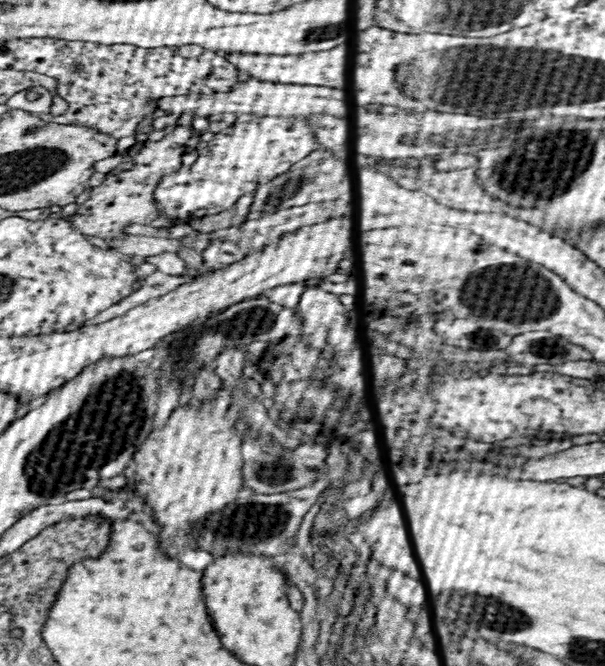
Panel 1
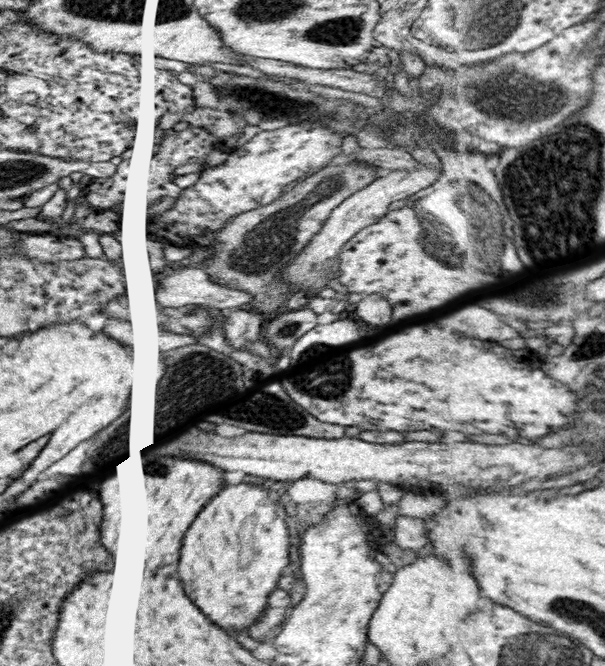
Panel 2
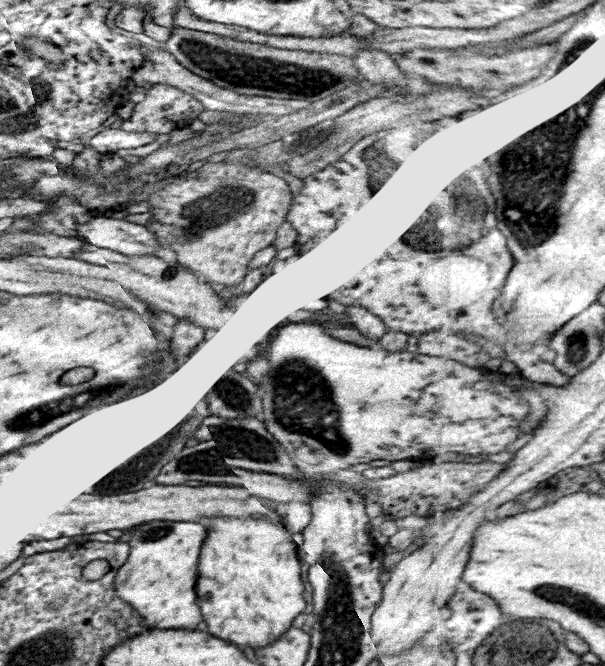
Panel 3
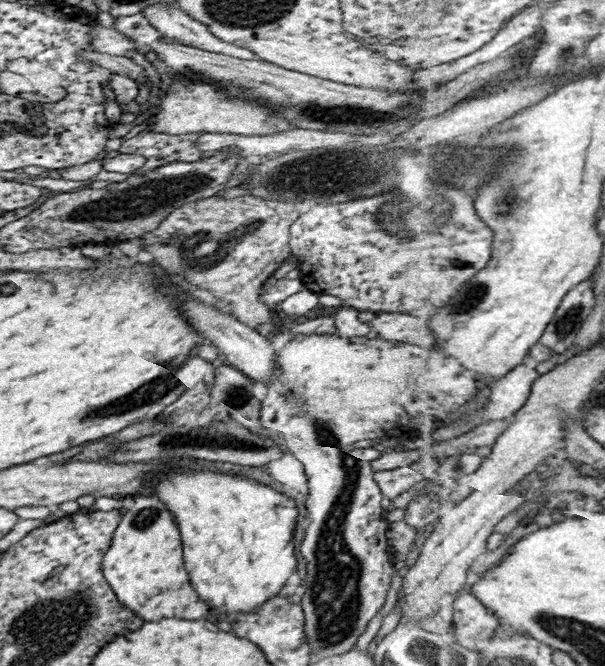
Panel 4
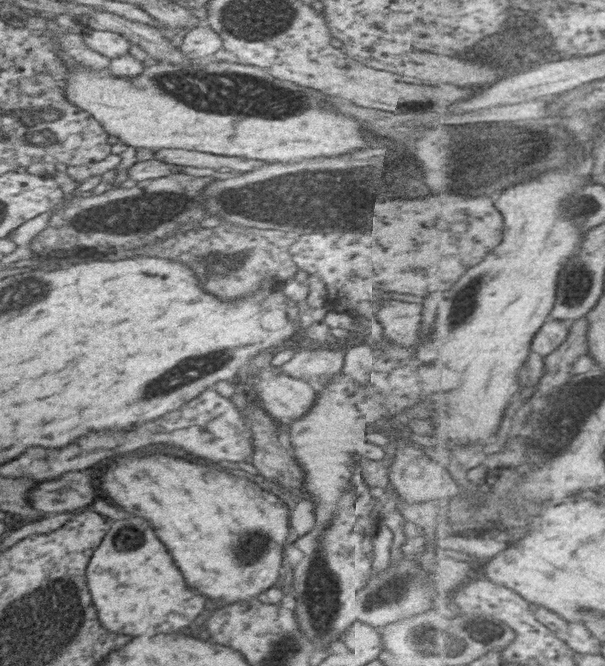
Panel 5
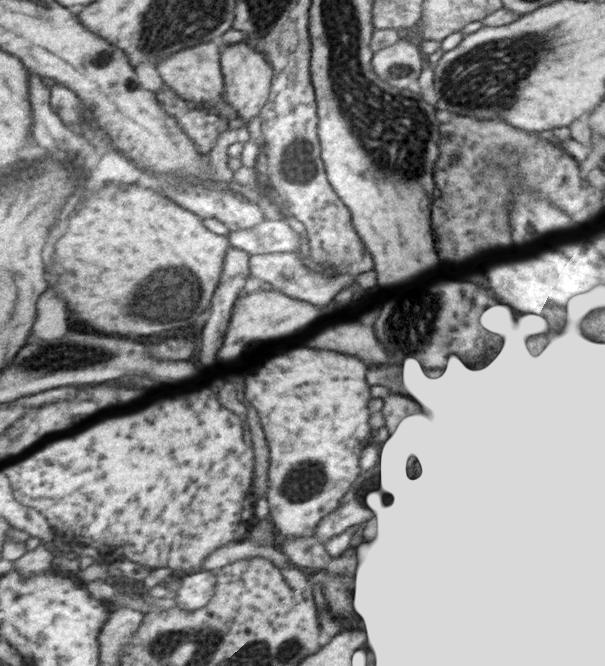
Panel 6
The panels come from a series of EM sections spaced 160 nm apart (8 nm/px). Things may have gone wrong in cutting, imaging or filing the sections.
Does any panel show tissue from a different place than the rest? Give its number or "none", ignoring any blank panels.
6

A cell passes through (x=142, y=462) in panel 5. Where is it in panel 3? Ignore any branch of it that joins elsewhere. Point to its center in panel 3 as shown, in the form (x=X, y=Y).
(x=249, y=588)

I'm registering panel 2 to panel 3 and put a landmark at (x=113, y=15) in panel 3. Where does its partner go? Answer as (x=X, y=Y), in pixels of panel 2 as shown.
(x=122, y=49)

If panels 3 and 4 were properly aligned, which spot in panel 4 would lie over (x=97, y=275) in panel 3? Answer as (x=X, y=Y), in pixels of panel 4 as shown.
(x=97, y=279)

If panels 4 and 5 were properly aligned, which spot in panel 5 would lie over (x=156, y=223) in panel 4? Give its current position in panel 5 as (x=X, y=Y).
(x=157, y=239)

